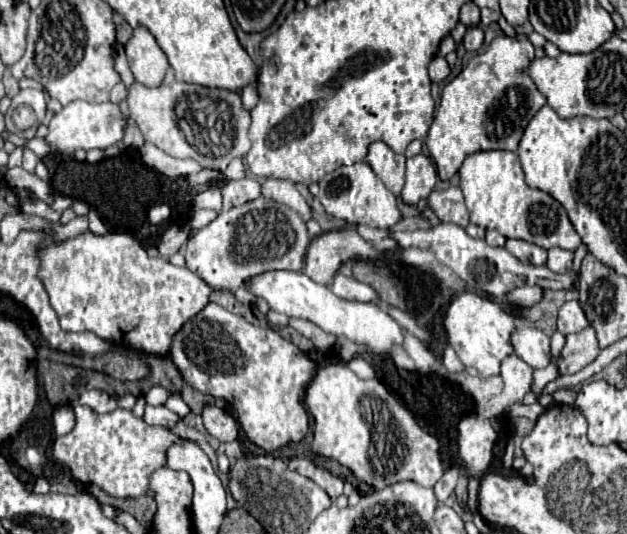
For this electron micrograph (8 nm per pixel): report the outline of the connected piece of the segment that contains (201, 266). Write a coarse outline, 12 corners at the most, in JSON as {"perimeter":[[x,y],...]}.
{"perimeter":[[256,198],[198,230],[186,266],[236,292],[268,270],[302,270],[298,212]]}

